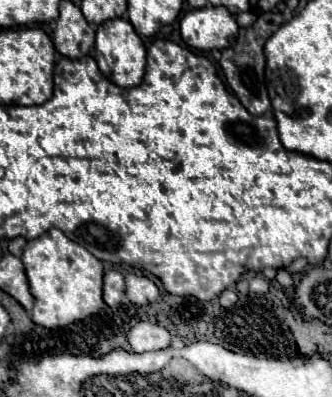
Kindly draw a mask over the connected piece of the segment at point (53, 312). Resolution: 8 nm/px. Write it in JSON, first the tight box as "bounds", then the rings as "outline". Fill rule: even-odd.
{"bounds":[21,229,105,329],"outline":[[[49,229],[41,237],[27,241],[21,257],[29,279],[31,295],[35,299],[31,319],[46,329],[63,329],[87,315],[95,315],[105,307],[103,303],[103,263],[85,247],[67,239],[63,231]]]}

